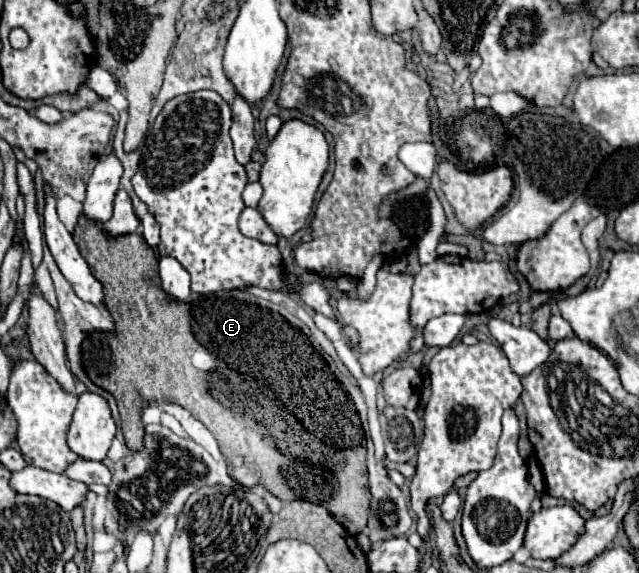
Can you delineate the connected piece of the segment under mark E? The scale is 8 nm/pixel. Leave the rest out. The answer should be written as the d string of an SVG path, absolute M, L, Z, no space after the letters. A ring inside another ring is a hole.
M80 214L78 224L74 228L74 242L80 248L82 258L88 262L90 272L94 274L94 278L102 284L104 288L104 306L108 308L110 316L114 318L114 326L116 332L90 332L86 336L86 340L82 342L82 368L88 374L88 378L104 388L106 392L110 392L116 398L118 410L120 410L120 420L122 420L122 432L126 438L126 444L130 450L142 450L142 438L144 438L144 426L142 426L142 418L140 418L140 408L144 404L148 404L150 400L170 400L170 402L178 402L180 406L184 406L188 412L192 412L216 438L220 450L228 463L232 476L232 466L236 458L242 458L244 464L256 464L260 470L260 484L264 488L268 488L274 496L282 498L282 500L310 500L314 504L324 506L330 514L334 514L336 522L342 524L350 534L360 532L366 522L368 522L368 514L370 514L370 488L368 488L368 468L366 468L366 446L364 446L364 432L362 432L362 422L360 418L354 416L346 416L346 412L340 410L340 382L336 380L336 376L332 374L332 370L328 368L326 360L322 358L320 352L316 352L308 340L308 336L294 328L290 322L286 322L282 316L272 314L268 308L262 308L258 304L246 304L242 300L236 298L226 298L226 296L200 296L194 302L183 302L168 296L161 288L160 278L158 275L158 260L154 254L154 250L150 246L146 246L144 238L140 234L122 234L122 236L112 236L106 230L102 230L102 224L88 220L84 214ZM202 348L208 358L208 354L212 356L212 370L210 364L204 368L196 368L192 364L192 354L196 354L196 350Z

